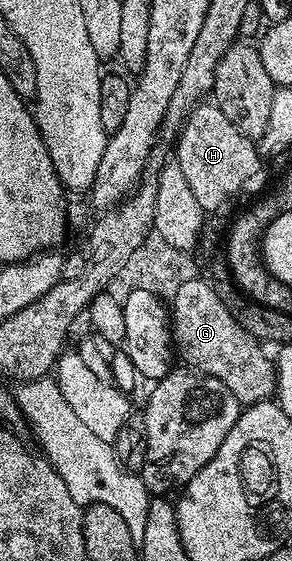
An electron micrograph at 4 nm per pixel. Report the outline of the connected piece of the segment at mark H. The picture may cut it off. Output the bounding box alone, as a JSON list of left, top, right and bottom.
[177,101,267,213]

